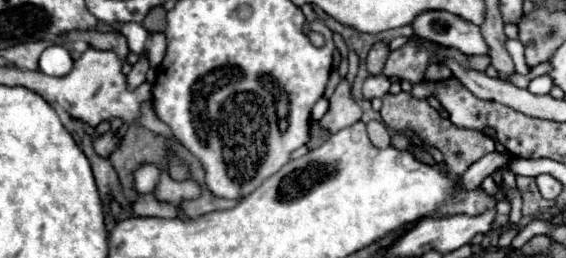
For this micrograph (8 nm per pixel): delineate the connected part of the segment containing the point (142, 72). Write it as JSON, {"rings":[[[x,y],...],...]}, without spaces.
{"rings":[[[146,51],[140,53],[140,59],[136,61],[136,65],[132,67],[132,71],[126,75],[126,83],[128,89],[136,89],[138,85],[142,85],[146,81],[146,71],[148,71],[148,57]]]}

